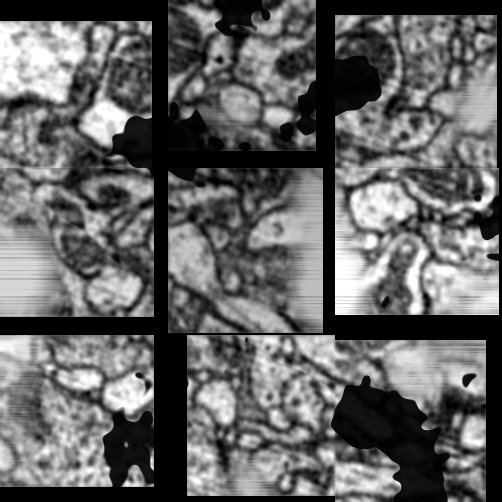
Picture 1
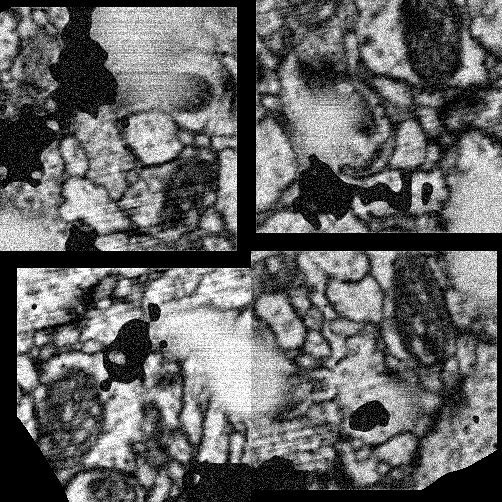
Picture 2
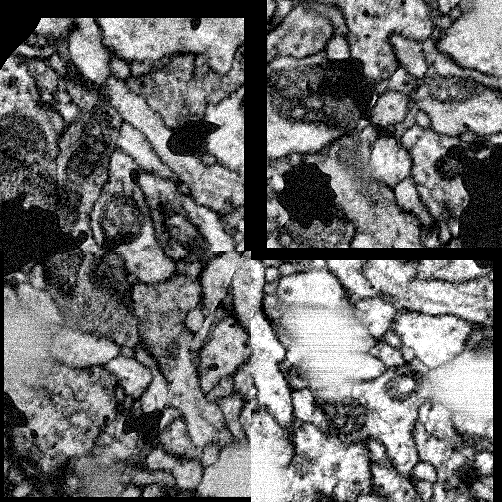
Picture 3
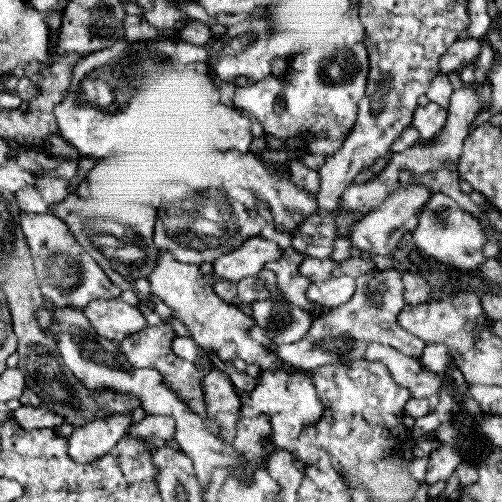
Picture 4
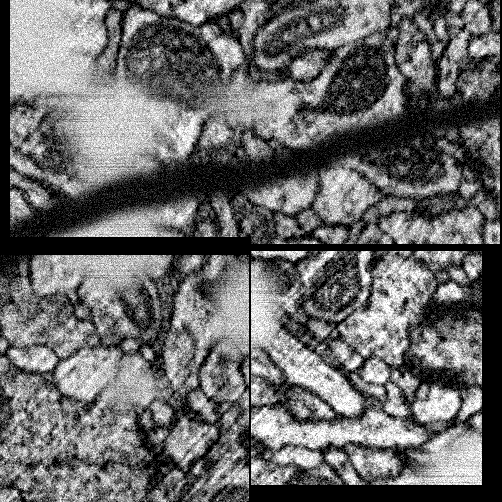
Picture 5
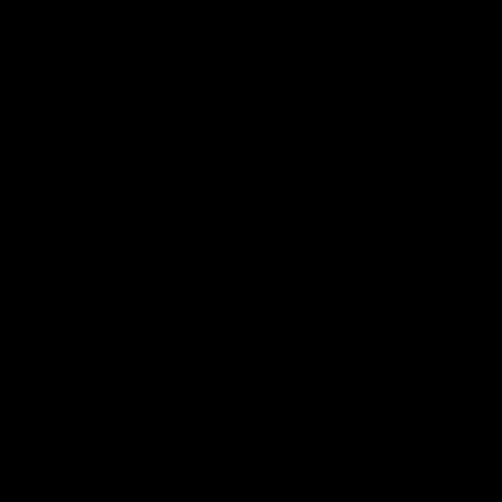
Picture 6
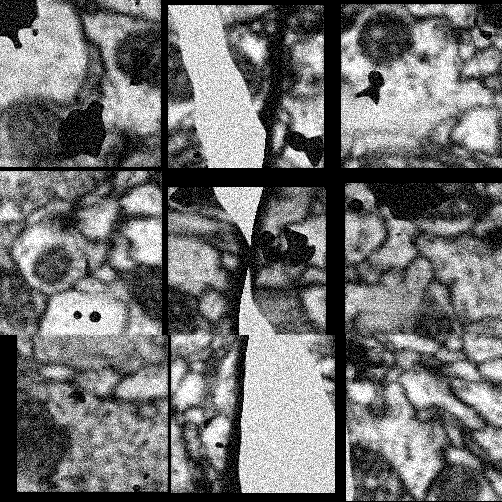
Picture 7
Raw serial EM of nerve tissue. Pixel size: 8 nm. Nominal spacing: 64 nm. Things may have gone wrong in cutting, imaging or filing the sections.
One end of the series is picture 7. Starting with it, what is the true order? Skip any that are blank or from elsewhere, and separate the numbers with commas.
7, 2, 5, 1, 3, 4

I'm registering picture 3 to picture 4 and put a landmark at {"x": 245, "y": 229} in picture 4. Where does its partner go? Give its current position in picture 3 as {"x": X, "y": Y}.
{"x": 322, "y": 266}

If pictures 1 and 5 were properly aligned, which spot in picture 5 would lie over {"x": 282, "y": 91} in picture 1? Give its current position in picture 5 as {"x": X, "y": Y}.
{"x": 291, "y": 141}

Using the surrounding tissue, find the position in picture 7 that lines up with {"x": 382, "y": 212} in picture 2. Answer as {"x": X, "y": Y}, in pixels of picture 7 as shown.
{"x": 314, "y": 194}

